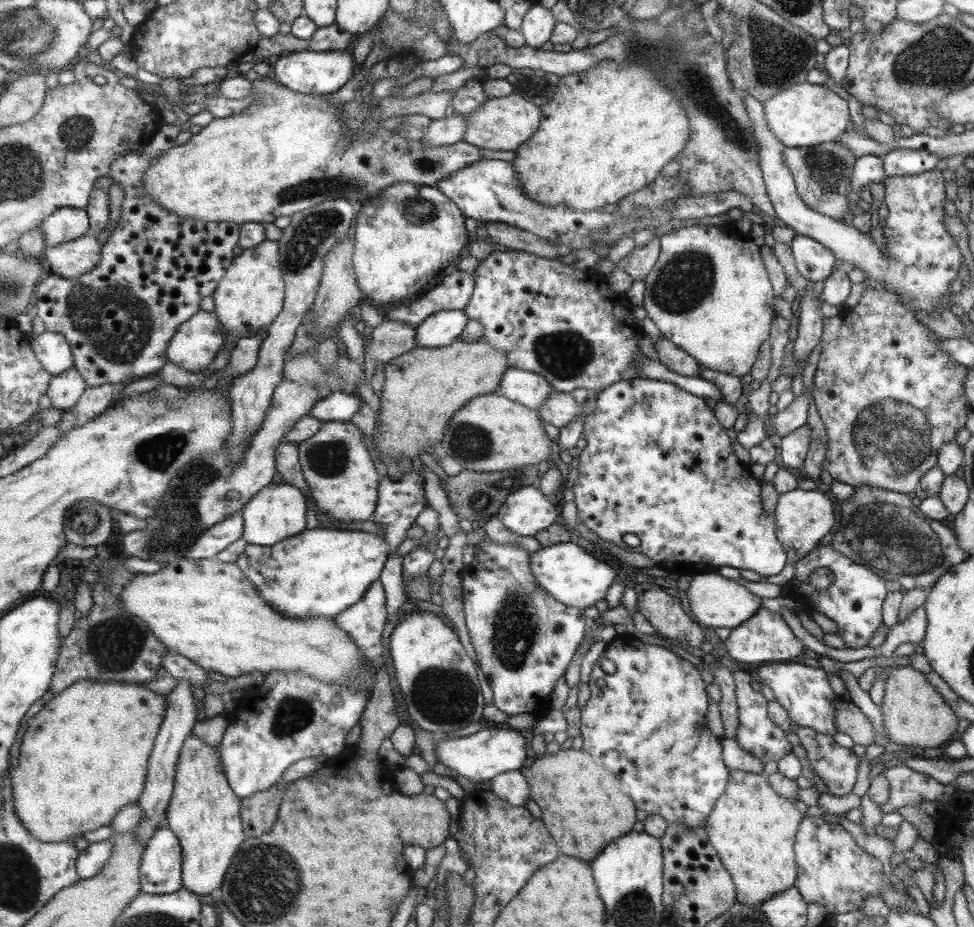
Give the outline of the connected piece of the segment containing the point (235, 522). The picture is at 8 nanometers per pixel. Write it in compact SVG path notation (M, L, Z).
M242 511L231 515L223 522L207 529L187 551L181 553L181 559L214 559L216 554L229 548L233 542L243 538L246 522Z

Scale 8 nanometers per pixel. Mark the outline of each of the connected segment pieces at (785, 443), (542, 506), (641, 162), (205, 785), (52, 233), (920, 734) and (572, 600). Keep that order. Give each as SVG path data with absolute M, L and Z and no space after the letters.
M807 424L796 428L793 432L777 438L779 440L779 460L783 468L799 468L802 465L812 431Z
M527 486L527 488L519 488L517 492L506 496L495 516L511 532L533 536L553 524L558 511L558 504L549 500L536 486Z
M609 59L600 60L589 71L559 77L556 83L555 94L551 96L549 102L543 104L541 112L542 118L537 128L538 130L526 143L523 143L521 147L513 151L515 156L510 163L514 167L516 182L522 188L522 193L529 200L534 200L539 205L545 205L545 207L561 205L567 207L567 209L580 212L600 211L603 210L603 206L606 204L617 205L627 195L634 194L635 191L641 190L641 188L654 182L654 179L660 174L661 167L671 161L673 157L677 156L686 147L690 132L687 114L683 112L683 108L679 108L679 104L673 100L673 95L667 92L667 88L663 88L659 84L657 74L649 69L648 62L646 64L632 64L632 62L617 64Z
M191 733L185 741L177 765L176 785L167 811L166 825L179 837L182 844L184 886L191 889L195 894L215 895L217 890L221 888L234 856L238 854L238 850L247 838L242 822L243 805L244 800L234 791L234 788L231 788L222 764L220 750L215 750L205 740L201 740L199 736Z
M66 207L51 214L40 226L46 248L77 240L90 234L90 217L86 209Z
M906 664L892 668L884 681L884 694L879 705L882 725L890 742L921 749L947 744L957 728L957 716L951 706L943 701L927 674L912 669Z
M570 541L551 546L541 547L541 550L530 553L530 568L535 581L543 591L547 592L555 601L575 608L587 608L593 606L593 602L603 600L607 594L607 588L615 580L613 568L609 568L604 562L595 560L592 554L585 554L579 546Z

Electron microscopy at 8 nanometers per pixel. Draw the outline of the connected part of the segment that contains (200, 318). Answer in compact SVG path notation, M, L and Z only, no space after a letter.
M199 311L186 323L180 324L169 343L169 362L189 370L202 372L217 358L223 344L222 322L216 312Z

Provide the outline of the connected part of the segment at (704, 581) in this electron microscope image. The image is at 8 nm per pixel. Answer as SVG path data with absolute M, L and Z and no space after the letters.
M717 572L693 574L689 588L684 595L689 599L690 609L695 620L699 624L703 624L703 627L711 629L737 628L739 624L746 623L761 607L761 599L745 590L738 582L727 580L727 578L719 576Z

